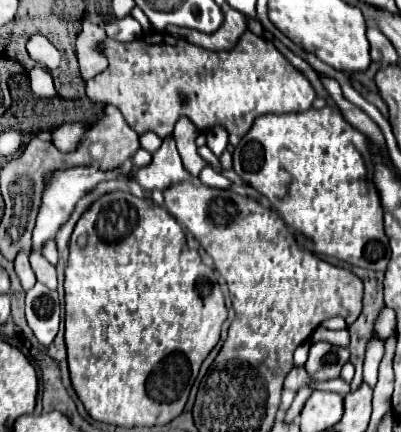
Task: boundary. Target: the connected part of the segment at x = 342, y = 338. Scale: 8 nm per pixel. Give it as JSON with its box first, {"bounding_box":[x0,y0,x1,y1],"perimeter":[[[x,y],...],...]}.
{"bounding_box":[312,327,350,347],"perimeter":[[[318,327],[312,333],[312,341],[316,341],[316,339],[320,339],[320,341],[324,339],[324,341],[334,343],[334,345],[340,345],[340,347],[348,347],[348,343],[350,343],[350,335],[348,335],[346,329],[342,329],[342,331],[330,331],[330,329]]]}

